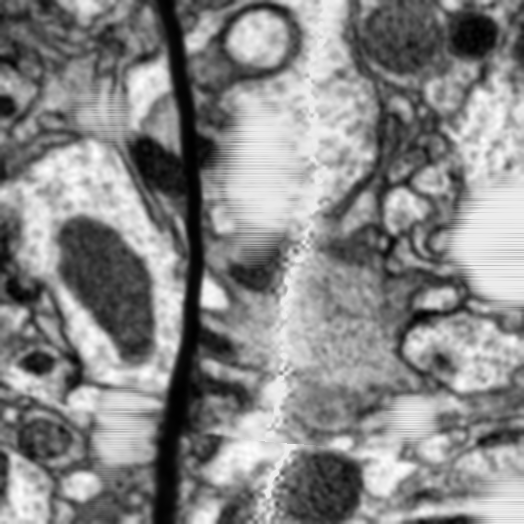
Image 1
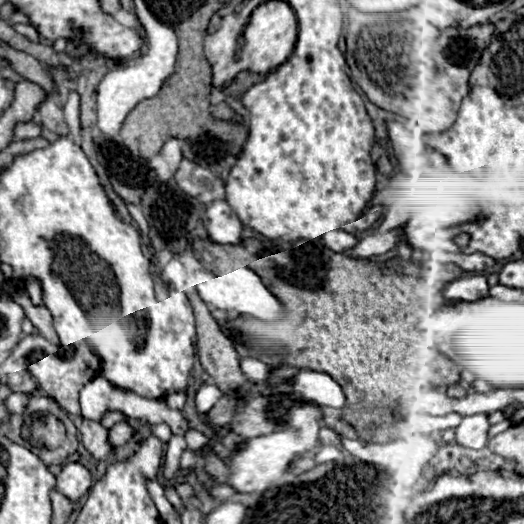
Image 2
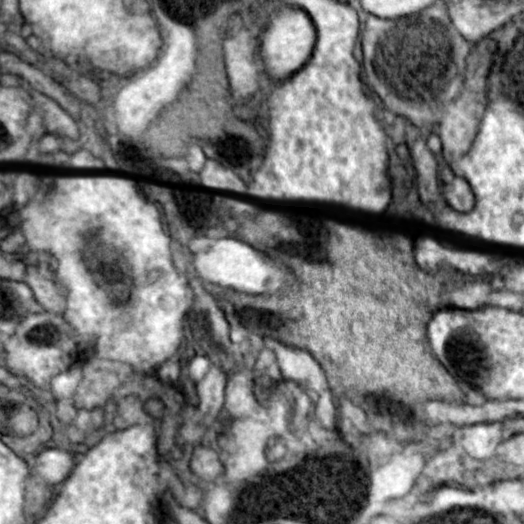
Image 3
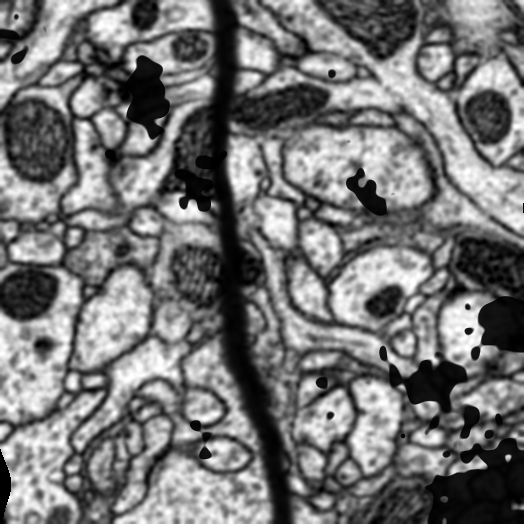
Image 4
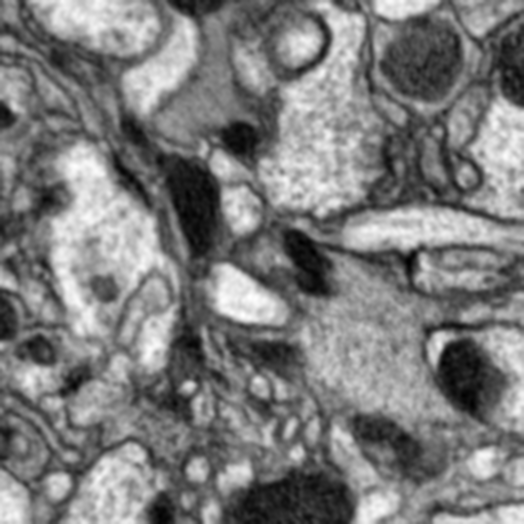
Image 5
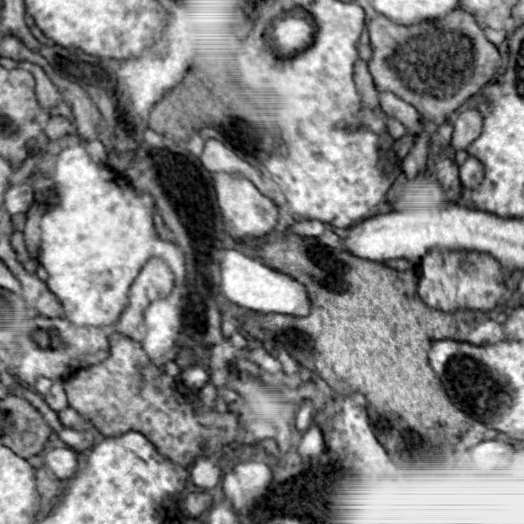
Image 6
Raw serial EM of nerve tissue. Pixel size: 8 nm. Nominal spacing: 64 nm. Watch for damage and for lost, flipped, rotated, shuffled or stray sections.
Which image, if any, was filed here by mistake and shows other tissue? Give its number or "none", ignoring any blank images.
4

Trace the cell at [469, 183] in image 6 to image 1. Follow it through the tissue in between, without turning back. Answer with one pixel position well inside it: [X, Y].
[438, 146]

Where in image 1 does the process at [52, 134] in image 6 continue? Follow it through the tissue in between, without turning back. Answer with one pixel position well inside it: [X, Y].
[51, 123]

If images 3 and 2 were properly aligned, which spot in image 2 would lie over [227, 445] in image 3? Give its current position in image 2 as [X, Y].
[237, 467]

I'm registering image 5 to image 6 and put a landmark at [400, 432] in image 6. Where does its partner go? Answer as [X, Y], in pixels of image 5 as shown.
[392, 442]

